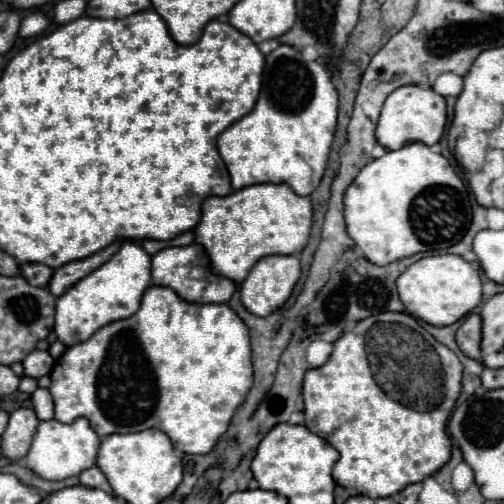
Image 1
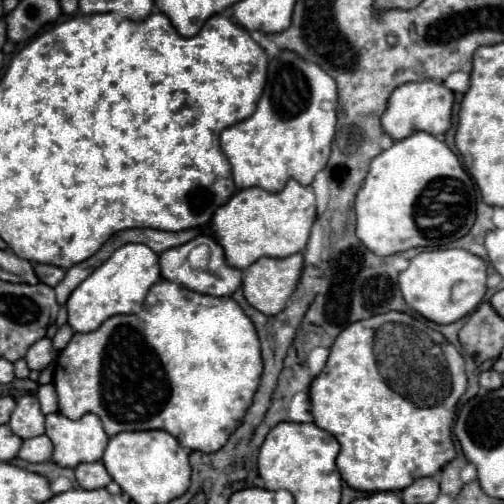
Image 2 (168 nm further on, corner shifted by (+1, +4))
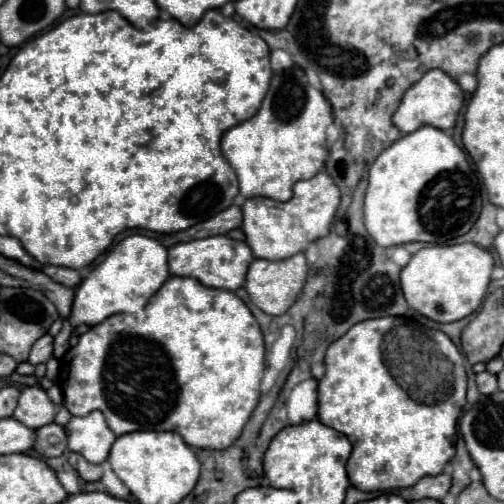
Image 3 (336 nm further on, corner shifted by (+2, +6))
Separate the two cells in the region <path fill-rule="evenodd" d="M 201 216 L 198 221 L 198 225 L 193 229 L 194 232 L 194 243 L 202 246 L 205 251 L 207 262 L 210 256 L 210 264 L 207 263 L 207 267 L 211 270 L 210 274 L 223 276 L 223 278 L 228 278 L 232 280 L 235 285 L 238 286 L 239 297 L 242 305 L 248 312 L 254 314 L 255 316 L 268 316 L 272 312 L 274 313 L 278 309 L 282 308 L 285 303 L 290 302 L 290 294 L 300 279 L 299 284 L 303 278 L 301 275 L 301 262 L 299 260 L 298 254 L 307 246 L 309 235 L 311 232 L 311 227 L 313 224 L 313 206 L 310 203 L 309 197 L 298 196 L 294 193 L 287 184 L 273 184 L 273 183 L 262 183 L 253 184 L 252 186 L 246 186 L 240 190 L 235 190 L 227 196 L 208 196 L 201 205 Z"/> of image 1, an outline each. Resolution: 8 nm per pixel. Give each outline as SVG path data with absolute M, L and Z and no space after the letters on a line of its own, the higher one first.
M262 183L227 196L208 196L201 205L194 243L202 246L210 274L241 285L255 262L271 255L298 255L307 246L313 224L309 197L298 196L287 184Z
M271 255L258 260L250 270L250 273L246 275L244 281L238 286L239 297L242 305L248 312L255 316L268 316L272 312L274 313L278 309L282 308L285 303L290 302L290 294L296 286L296 282L300 279L299 284L303 278L301 275L301 262L298 255Z

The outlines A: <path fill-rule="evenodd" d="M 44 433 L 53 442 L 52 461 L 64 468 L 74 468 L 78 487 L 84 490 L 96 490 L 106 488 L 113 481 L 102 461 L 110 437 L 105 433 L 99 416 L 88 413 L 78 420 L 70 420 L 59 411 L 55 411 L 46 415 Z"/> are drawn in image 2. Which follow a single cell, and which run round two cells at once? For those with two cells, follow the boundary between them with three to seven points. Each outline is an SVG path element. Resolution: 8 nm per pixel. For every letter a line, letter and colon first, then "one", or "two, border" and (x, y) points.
A: two, border (101, 461), (81, 462), (74, 468)

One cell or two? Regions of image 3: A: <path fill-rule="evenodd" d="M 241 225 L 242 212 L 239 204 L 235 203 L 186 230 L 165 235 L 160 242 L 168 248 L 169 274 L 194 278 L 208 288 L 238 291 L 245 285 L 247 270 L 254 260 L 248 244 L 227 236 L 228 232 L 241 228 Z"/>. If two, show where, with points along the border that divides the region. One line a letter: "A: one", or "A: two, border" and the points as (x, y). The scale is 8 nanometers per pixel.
A: two, border (226, 235), (216, 234), (179, 241), (168, 248)

